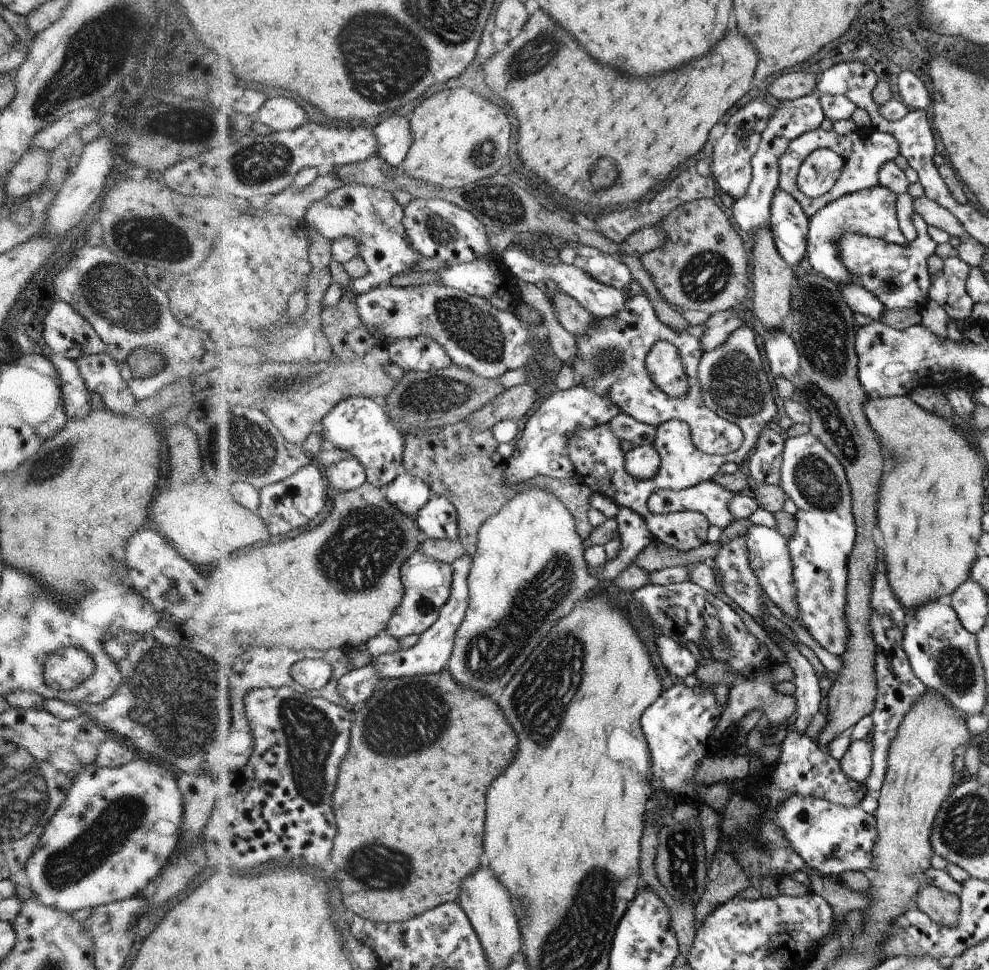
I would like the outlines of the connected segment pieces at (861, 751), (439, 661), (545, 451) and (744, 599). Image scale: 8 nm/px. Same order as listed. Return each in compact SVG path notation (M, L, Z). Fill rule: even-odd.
M865 740L852 741L847 754L839 761L841 770L854 781L864 780L872 769L873 745Z
M466 554L454 562L454 584L450 600L441 610L441 617L436 625L432 626L420 637L420 644L411 649L401 649L394 654L383 654L374 658L378 666L378 674L384 680L396 678L414 678L414 676L428 676L438 674L449 668L454 654L458 631L466 618L466 609L469 603L467 578L472 568L472 554Z
M576 382L568 390L553 390L548 396L542 398L534 414L528 418L524 430L520 434L520 440L514 446L512 456L506 459L504 486L514 488L516 484L526 482L535 476L549 476L558 480L574 479L574 466L568 456L568 436L576 432L578 428L596 428L604 426L614 416L618 416L621 410L608 400L606 396L586 388L584 384Z
M738 536L738 538L734 538L734 540L722 544L722 548L720 548L716 560L713 560L711 564L718 570L718 574L720 574L720 578L722 578L722 580L720 580L722 592L730 596L737 606L740 606L740 608L746 611L760 626L762 626L761 623L758 622L758 618L763 613L767 613L765 605L763 604L766 594L764 594L754 572L750 569L747 555L748 550L745 536Z

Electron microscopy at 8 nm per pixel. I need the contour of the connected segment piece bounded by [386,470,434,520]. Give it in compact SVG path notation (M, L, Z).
M405 470L386 488L386 494L394 506L398 506L400 510L416 520L420 518L420 513L430 504L434 495L428 482Z

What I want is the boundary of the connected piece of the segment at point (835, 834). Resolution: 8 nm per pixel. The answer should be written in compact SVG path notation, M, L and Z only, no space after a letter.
M792 794L789 800L774 809L771 822L784 831L789 846L811 868L819 870L827 878L835 878L842 872L871 872L874 866L874 846L878 842L877 820L862 808L844 807L828 800L801 797Z

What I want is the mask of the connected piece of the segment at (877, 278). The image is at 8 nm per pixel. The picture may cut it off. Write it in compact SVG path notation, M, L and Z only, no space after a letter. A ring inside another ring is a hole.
M915 211L912 214L912 224L918 236L906 246L856 232L844 234L837 243L846 270L854 274L857 284L875 294L887 310L921 310L929 302L929 292L934 282L934 274L930 274L930 258L938 254L938 242L935 241L935 234L929 234L927 222Z

